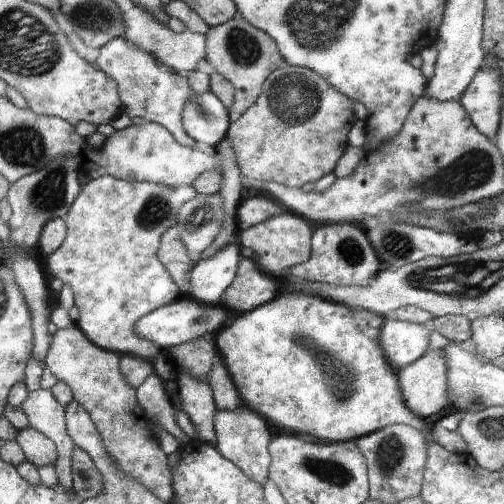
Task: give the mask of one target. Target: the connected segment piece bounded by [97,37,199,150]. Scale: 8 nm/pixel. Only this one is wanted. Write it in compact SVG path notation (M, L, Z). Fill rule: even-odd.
M123 37L104 44L98 52L100 52L97 58L98 68L115 78L116 84L119 85L123 110L128 116L136 116L136 118L144 118L148 123L160 124L178 140L178 144L193 146L199 150L182 126L182 110L191 100L190 82L186 73L170 72L171 68L162 66L140 47L130 45L130 42Z

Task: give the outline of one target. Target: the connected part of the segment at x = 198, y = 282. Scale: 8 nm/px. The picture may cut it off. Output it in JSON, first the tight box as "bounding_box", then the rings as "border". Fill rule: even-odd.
{"bounding_box":[188,239,240,306],"border":[[[235,239],[206,260],[194,263],[190,271],[188,297],[208,306],[221,304],[224,291],[239,271],[240,250],[240,244]]]}

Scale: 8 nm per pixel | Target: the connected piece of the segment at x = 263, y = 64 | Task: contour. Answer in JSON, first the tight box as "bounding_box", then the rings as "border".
{"bounding_box":[206,15,286,122],"border":[[[239,15],[228,20],[228,22],[224,22],[224,24],[220,24],[219,27],[210,28],[206,38],[208,64],[212,64],[214,70],[230,80],[234,86],[234,102],[228,109],[228,114],[230,121],[236,122],[256,102],[268,75],[286,63],[278,52],[276,42],[266,32],[262,32],[260,28],[242,20],[242,16]]]}

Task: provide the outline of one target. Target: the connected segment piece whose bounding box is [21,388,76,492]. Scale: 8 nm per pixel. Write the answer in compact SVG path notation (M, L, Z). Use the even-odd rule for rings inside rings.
M42 388L29 392L21 407L29 426L54 442L59 453L54 465L58 484L72 492L72 450L76 448L76 444L66 428L65 409L58 404L52 390Z

